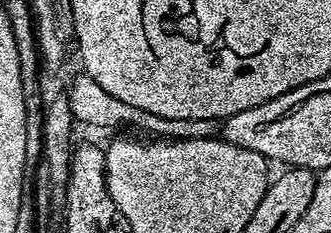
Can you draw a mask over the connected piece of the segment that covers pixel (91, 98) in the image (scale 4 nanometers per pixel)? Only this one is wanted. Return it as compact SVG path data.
M78 72L65 93L69 102L69 110L72 112L75 121L88 126L98 128L110 128L112 126L134 126L140 128L158 138L166 140L212 138L217 137L221 131L221 123L217 119L212 120L172 120L171 118L156 116L146 109L135 108L130 101L117 100L110 93L105 92L102 85L92 80L87 72Z

